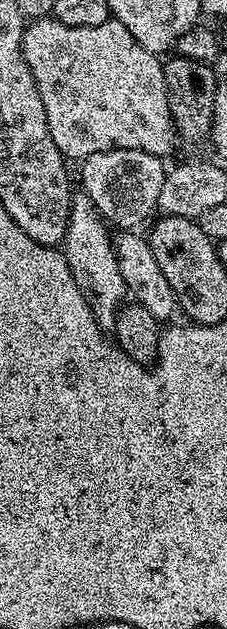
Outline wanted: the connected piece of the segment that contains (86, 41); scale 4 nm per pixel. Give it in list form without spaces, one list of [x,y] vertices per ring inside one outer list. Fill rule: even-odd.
[[[53,16],[36,18],[26,23],[23,55],[25,64],[29,64],[29,72],[33,72],[33,80],[39,85],[49,136],[64,159],[82,160],[91,153],[114,148],[140,149],[162,159],[177,146],[175,123],[171,121],[163,79],[163,62],[138,46],[121,23],[108,20],[89,28],[77,28],[61,24]]]

